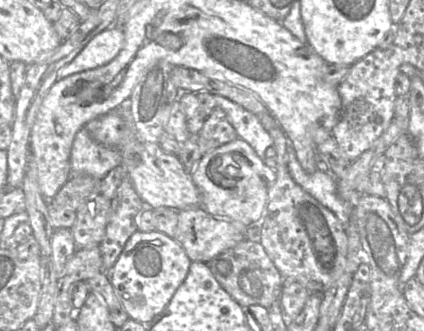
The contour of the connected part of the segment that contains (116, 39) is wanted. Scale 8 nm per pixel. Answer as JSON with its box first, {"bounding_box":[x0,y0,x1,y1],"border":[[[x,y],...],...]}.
{"bounding_box":[57,26,124,79],"border":[[[111,26],[94,36],[81,52],[61,68],[57,79],[104,66],[112,61],[124,45],[124,32],[118,26]]]}

